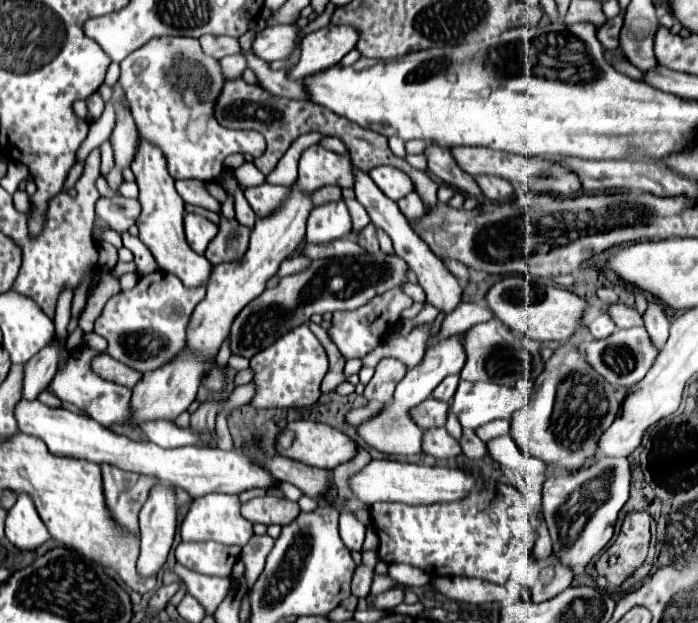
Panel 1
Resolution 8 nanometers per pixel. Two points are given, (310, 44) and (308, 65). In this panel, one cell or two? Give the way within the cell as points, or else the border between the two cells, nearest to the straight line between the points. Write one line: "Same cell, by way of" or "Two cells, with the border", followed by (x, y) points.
Same cell, by way of (308, 55)

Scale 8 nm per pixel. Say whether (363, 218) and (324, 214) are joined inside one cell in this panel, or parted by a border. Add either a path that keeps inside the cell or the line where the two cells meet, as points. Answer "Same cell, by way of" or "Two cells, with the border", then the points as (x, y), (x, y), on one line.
Two cells, with the border (346, 200), (349, 215), (351, 216), (352, 221), (352, 232)

